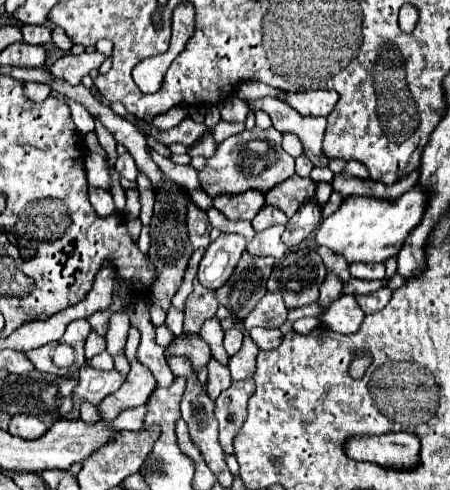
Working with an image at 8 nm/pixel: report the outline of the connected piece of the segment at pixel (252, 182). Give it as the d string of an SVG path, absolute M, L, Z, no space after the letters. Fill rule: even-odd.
M254 128L254 130L244 130L242 134L230 136L228 140L218 144L216 154L210 160L206 160L206 166L198 172L198 180L200 180L202 190L210 198L216 198L220 194L242 194L252 188L260 190L260 192L272 190L276 184L282 184L284 180L294 176L294 158L290 154L286 154L280 144L282 144L282 134L274 128L268 128L268 130ZM254 140L262 140L264 150L252 152L248 144ZM256 162L264 162L264 166L254 168Z

